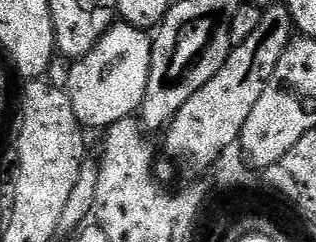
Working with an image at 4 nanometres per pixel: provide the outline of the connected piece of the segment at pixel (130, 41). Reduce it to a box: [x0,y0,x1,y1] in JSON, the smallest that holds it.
[64,22,154,129]

